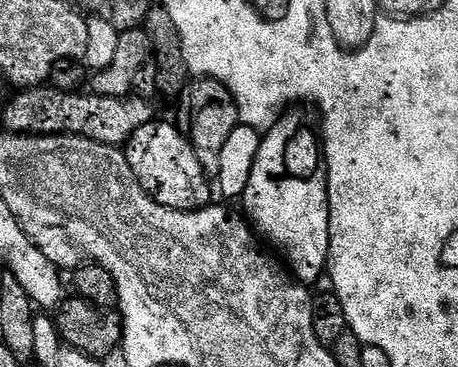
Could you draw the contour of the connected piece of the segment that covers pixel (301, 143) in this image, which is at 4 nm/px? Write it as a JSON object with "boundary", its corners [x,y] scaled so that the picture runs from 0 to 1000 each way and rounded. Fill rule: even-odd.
{"boundary":[[[640,308],[616,311],[590,354],[576,357],[566,425],[557,425],[557,458],[548,458],[548,490],[539,490],[531,531],[531,583],[590,673],[607,670],[614,678],[611,700],[651,768],[688,774],[712,744],[718,722],[718,474],[710,466],[705,387],[694,357],[675,346],[662,313]]]}

